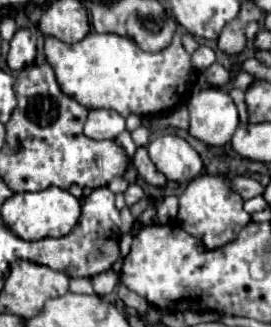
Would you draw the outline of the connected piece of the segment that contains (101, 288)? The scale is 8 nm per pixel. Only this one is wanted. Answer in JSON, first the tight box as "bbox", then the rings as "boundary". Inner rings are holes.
{"bbox":[91,270,119,296],"boundary":[[[105,270],[105,272],[97,274],[97,276],[93,276],[91,284],[93,284],[93,288],[95,288],[95,292],[99,296],[109,296],[115,290],[117,280],[119,280],[119,276],[117,276],[115,270]]]}

